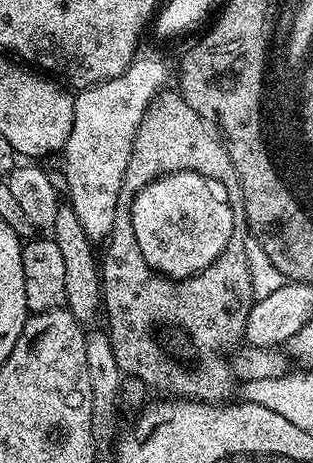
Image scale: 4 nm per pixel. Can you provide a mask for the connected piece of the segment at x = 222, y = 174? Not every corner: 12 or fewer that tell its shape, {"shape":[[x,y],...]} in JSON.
{"shape":[[180,93],[142,117],[117,214],[149,182],[196,172],[224,184],[235,215],[244,192],[207,119]]}

